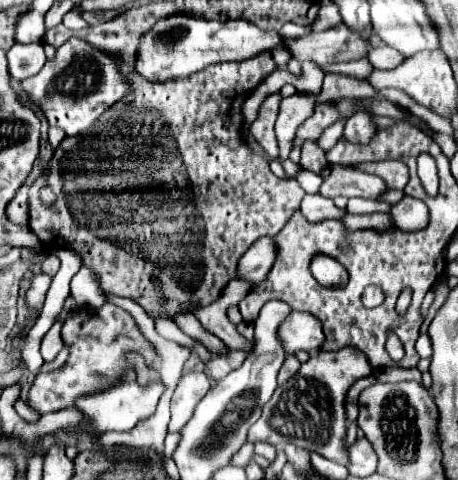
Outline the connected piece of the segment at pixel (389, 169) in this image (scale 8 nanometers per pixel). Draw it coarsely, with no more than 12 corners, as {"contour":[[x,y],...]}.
{"contour":[[395,160],[367,162],[357,168],[385,178],[403,190],[409,168]]}

